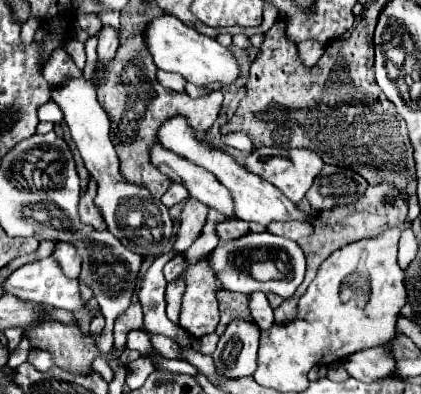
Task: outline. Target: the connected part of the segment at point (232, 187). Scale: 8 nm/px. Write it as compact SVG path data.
M181 115L169 117L165 123L161 123L161 127L157 131L157 139L163 147L175 151L177 155L181 155L181 157L189 159L191 163L213 173L221 181L221 185L225 185L229 189L233 203L235 203L235 213L237 213L239 219L255 221L255 223L261 223L261 225L267 225L271 221L295 221L295 219L311 221L311 217L305 217L303 211L299 211L299 207L293 205L277 187L273 187L265 179L257 177L255 173L249 173L241 163L235 161L233 155L229 155L225 149L209 143L207 137L199 139L199 133L189 125L189 119L181 117Z

